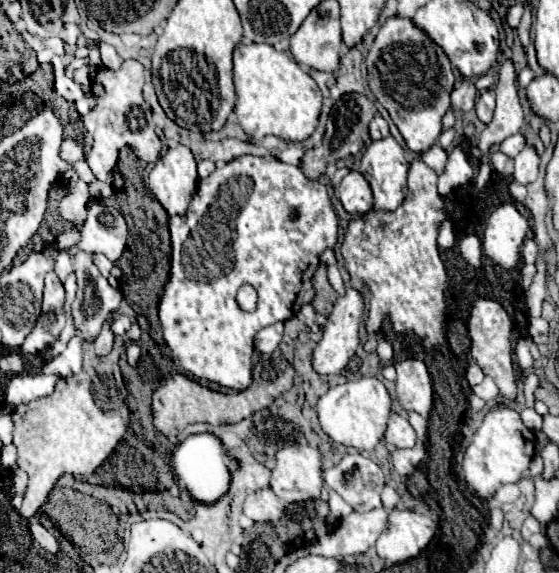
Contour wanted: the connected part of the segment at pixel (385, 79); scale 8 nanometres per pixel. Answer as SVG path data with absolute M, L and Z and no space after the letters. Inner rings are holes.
M392 17L376 35L366 57L366 65L368 85L390 113L408 149L414 153L426 153L442 133L442 117L450 109L450 91L454 87L452 65L444 51L410 19ZM394 31L400 31L400 43Z

